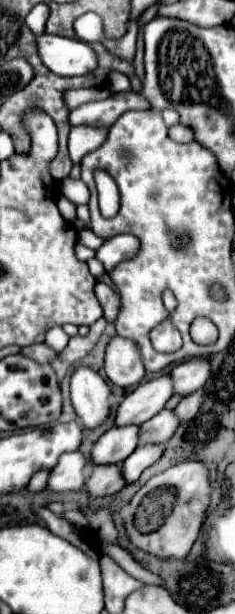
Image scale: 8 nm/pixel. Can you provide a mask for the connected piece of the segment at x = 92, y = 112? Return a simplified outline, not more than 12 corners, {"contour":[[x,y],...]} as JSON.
{"contour":[[116,93],[70,113],[72,125],[112,127],[128,109],[148,109],[138,93]]}

